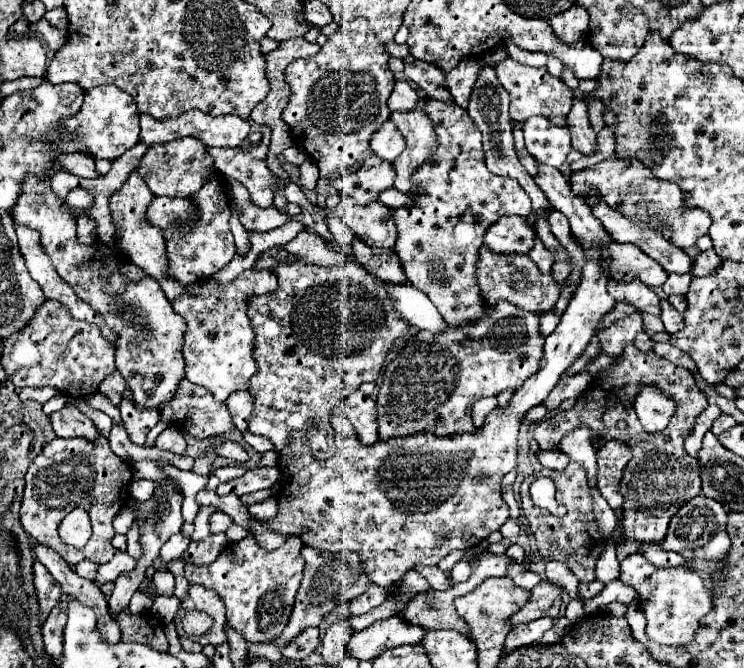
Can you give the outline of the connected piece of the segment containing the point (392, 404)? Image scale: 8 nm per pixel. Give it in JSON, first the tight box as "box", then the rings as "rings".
{"box":[376,300,544,440],"rings":[[[498,300],[496,306],[490,306],[488,302],[484,302],[486,306],[486,316],[480,318],[480,320],[474,320],[472,324],[464,324],[464,326],[452,326],[452,324],[446,324],[446,330],[440,332],[440,334],[432,334],[428,330],[420,330],[414,338],[410,338],[406,342],[406,346],[396,354],[396,358],[386,366],[384,370],[384,378],[382,378],[382,386],[380,386],[380,392],[378,392],[378,398],[376,398],[376,410],[378,410],[378,440],[392,440],[392,438],[408,438],[408,436],[414,436],[414,434],[420,434],[420,432],[430,432],[430,434],[436,434],[436,436],[456,436],[456,434],[464,434],[464,432],[474,432],[478,428],[474,428],[472,424],[472,416],[470,416],[470,410],[472,410],[472,404],[484,396],[496,396],[500,394],[502,390],[512,390],[516,392],[524,380],[528,380],[528,376],[536,374],[540,370],[540,358],[544,354],[544,336],[540,332],[540,316],[534,314],[534,312],[526,312],[522,308],[518,308],[516,304],[510,304],[506,300]]]}

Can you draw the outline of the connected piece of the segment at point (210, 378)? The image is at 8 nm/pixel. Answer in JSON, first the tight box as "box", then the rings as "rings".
{"box":[172,268,278,402],"rings":[[[252,268],[234,278],[228,286],[214,278],[188,284],[186,290],[172,300],[172,308],[186,320],[182,354],[186,360],[186,378],[208,388],[216,400],[226,402],[234,392],[248,390],[250,378],[256,374],[254,332],[248,318],[248,302],[262,294],[272,294],[278,288],[274,268]]]}

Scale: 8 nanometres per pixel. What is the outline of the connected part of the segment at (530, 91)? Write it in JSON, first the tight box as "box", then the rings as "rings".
{"box":[496,60,572,120],"rings":[[[506,60],[496,66],[496,74],[500,84],[510,94],[510,118],[512,120],[526,120],[528,116],[566,116],[572,106],[572,92],[570,88],[560,80],[548,74],[546,68],[532,68],[522,66],[514,60]]]}

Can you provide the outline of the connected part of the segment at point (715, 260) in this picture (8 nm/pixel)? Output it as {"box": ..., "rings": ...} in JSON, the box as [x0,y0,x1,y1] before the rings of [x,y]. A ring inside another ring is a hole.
{"box":[694,248,722,276],"rings":[[[714,248],[704,250],[704,252],[700,252],[700,254],[696,256],[696,260],[694,260],[694,276],[708,276],[708,274],[712,274],[720,264],[722,264],[722,260],[720,260],[720,256],[716,256]]]}

